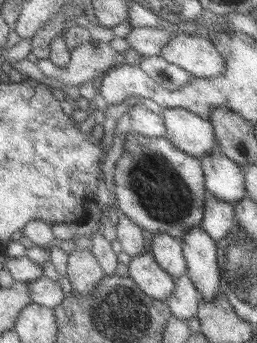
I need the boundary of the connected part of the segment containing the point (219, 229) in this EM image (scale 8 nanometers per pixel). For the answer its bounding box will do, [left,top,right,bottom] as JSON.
[198,196,235,242]

